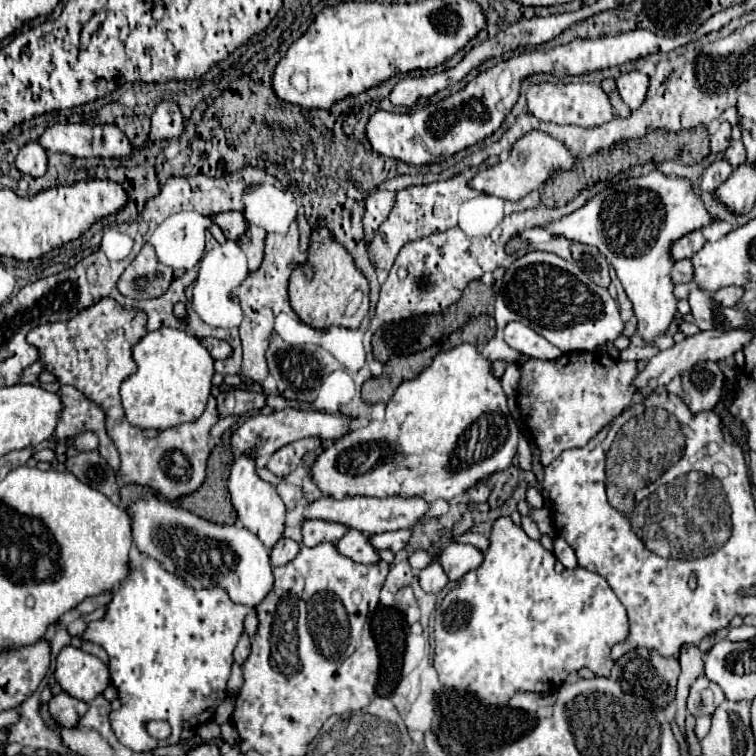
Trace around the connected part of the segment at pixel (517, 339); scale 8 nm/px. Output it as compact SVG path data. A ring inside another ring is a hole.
M517 321L509 323L503 329L503 341L511 349L515 349L515 351L519 351L523 355L537 357L537 359L553 361L553 359L559 359L563 355L555 345L549 345L541 335L533 333L533 329L529 329L529 327L525 327L525 325L517 323Z

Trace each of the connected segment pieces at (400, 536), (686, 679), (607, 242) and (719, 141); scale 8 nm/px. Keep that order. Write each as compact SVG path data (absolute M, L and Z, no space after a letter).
M389 531L389 533L377 533L377 535L371 535L369 541L375 549L391 549L393 553L401 551L405 547L405 543L409 541L411 537L411 531Z
M683 645L681 647L681 655L679 655L679 663L681 663L681 675L679 675L679 683L677 683L677 725L681 727L681 731L685 733L683 721L685 721L685 701L689 695L689 685L697 679L699 673L703 673L703 653L699 651L699 647L695 645Z
M653 169L647 175L609 185L583 207L547 223L543 229L575 243L593 245L607 257L633 303L639 321L637 333L645 341L653 341L667 331L677 311L677 297L673 295L675 283L669 275L673 269L673 243L691 231L713 225L715 221L717 219L705 209L701 197L693 191L689 179L665 177L659 169Z
M721 121L721 125L711 133L711 151L723 153L731 141L731 125L729 121Z

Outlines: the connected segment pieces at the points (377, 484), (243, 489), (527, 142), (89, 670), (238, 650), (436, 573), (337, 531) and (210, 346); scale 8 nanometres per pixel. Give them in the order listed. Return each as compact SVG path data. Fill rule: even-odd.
M463 343L449 351L441 351L425 371L421 371L415 379L401 383L391 401L387 403L383 421L369 421L369 425L355 429L353 433L347 433L341 441L327 447L313 463L313 479L323 493L337 499L361 495L405 499L421 497L427 503L433 503L435 499L451 501L465 489L473 487L477 481L483 481L489 475L507 469L517 453L517 439L519 429L509 413L507 395L501 387L501 379L493 375L493 363L487 357L483 357L477 345ZM467 429L471 431L473 463L469 463L467 469L451 469L449 453L437 451L441 447L431 445L431 433L459 433L459 437L463 437Z
M241 453L239 457L235 457L235 463L231 467L231 475L227 481L229 487L229 495L231 495L231 503L237 509L239 521L243 523L245 529L249 529L251 533L255 533L265 547L273 547L277 543L277 539L283 535L283 525L285 525L285 505L279 497L279 493L275 491L275 487L271 483L265 483L259 475L257 475L257 459L251 453Z
M533 131L533 133L527 133L525 137L521 137L513 145L507 161L501 161L501 163L493 165L493 167L487 167L487 169L479 171L469 181L469 187L475 189L475 191L481 191L481 193L487 193L487 195L497 195L501 199L519 201L527 193L531 193L533 189L541 187L549 179L549 175L553 171L557 171L557 169L571 169L575 161L577 159L569 153L569 149L565 149L565 145L561 145L557 139L549 137L547 133Z
M67 645L57 655L55 679L65 693L89 703L111 683L111 671L99 657Z
M243 633L241 635L241 639L239 639L239 643L237 643L237 647L235 647L235 653L233 653L233 657L235 657L235 663L243 663L247 657L249 657L249 653L251 653L251 649L249 649L249 635L247 633Z
M433 561L431 565L427 565L421 573L419 573L419 583L421 583L421 589L427 591L427 593L439 593L445 585L447 585L447 577L441 569L441 565L437 561Z
M305 521L303 523L303 545L315 547L319 543L335 543L347 533L345 525L333 525L329 521Z
M203 339L201 343L207 347L207 351L209 351L215 359L225 359L225 357L231 355L229 343L225 343L225 341L221 341L221 339Z

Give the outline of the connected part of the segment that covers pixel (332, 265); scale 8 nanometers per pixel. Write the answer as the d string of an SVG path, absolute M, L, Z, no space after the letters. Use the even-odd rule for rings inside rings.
M315 229L311 237L307 261L299 263L291 273L289 301L297 317L313 329L329 329L333 325L359 329L363 317L369 311L369 285L363 273L353 265L349 253L345 253L345 249L341 249L341 245L337 245L337 241L329 237L329 231ZM357 291L363 295L363 299L359 307L353 313L349 313L349 299Z

